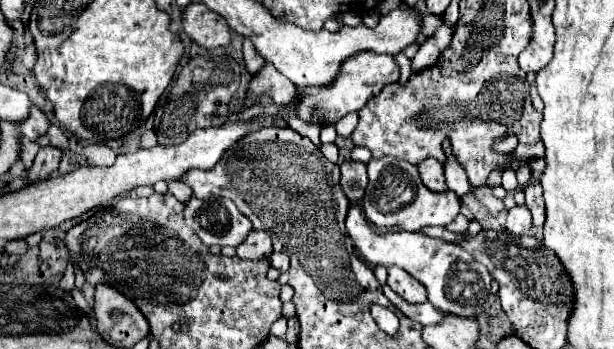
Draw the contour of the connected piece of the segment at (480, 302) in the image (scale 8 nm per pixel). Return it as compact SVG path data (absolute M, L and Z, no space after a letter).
M350 207L346 217L346 229L366 263L384 267L396 265L404 269L426 287L428 301L436 309L460 317L478 317L492 309L496 297L490 291L492 277L488 269L458 245L442 239L432 239L424 233L408 233L408 231L378 235L366 225L366 217L358 207Z

